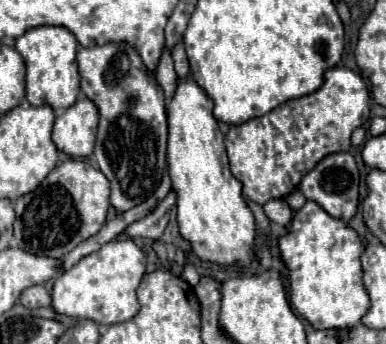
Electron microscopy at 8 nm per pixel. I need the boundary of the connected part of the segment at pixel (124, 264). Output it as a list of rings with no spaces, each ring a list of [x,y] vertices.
[[[118,238],[104,244],[98,252],[84,256],[70,270],[56,278],[52,290],[52,308],[72,318],[90,318],[98,324],[120,324],[138,314],[136,288],[146,272],[146,254],[130,240]]]

